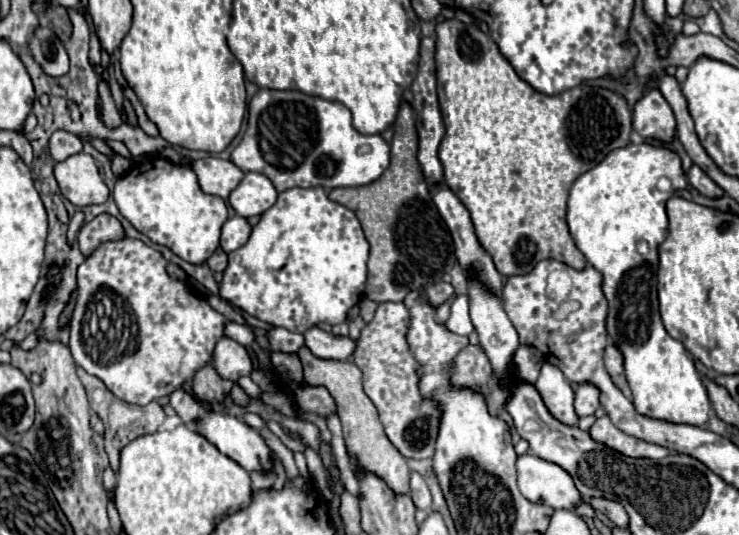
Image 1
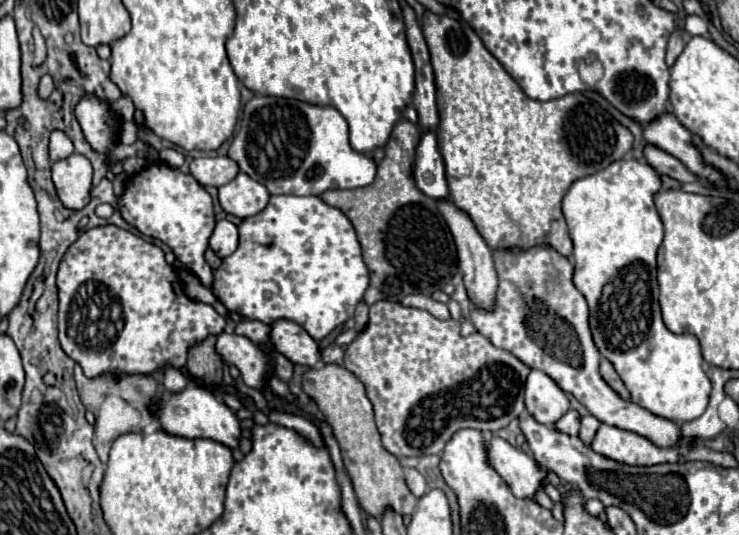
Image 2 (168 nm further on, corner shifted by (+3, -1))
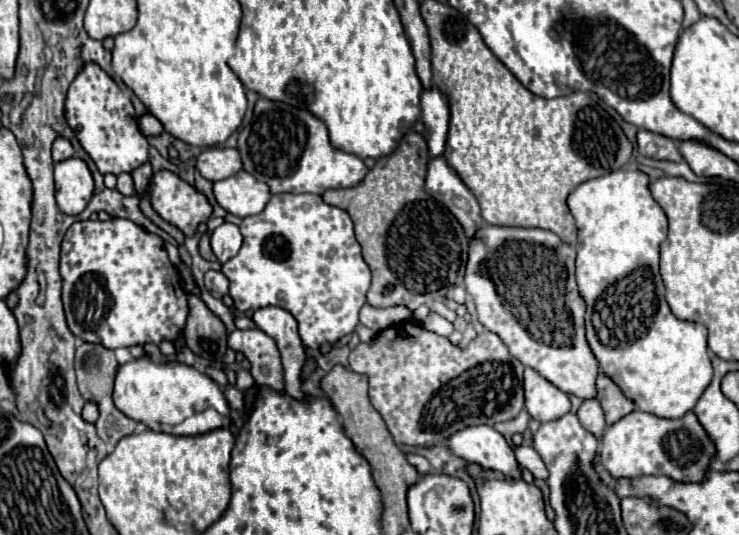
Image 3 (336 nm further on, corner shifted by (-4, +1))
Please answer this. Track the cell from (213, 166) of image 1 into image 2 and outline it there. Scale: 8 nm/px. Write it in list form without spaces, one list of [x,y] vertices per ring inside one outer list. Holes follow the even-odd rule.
[[[199,157],[191,161],[189,169],[191,175],[201,185],[213,185],[213,187],[221,187],[229,183],[239,173],[237,163],[229,157]]]

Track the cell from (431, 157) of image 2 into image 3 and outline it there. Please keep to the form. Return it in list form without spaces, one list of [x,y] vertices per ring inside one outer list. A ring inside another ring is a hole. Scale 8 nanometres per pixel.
[[[424,89],[420,97],[424,137],[428,143],[430,157],[440,157],[446,147],[446,129],[448,129],[448,101],[436,89]]]

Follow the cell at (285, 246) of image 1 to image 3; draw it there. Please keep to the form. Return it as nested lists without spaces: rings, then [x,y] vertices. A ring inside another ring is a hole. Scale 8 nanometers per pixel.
[[[312,193],[272,195],[262,213],[242,219],[240,233],[244,237],[242,249],[236,257],[222,265],[222,273],[230,279],[230,297],[240,313],[268,305],[290,311],[298,321],[302,343],[308,349],[320,349],[324,343],[336,343],[356,329],[358,311],[366,303],[370,287],[370,269],[362,257],[360,243],[356,241],[354,223],[344,209],[328,205],[320,195]]]

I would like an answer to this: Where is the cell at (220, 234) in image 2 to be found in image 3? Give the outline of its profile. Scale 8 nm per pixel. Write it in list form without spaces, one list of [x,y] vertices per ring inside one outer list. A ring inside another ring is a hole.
[[[222,223],[212,231],[212,251],[220,263],[226,263],[242,247],[242,233],[234,223]]]

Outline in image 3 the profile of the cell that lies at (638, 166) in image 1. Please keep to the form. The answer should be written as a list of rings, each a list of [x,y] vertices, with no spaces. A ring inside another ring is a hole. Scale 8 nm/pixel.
[[[618,169],[614,173],[580,183],[568,197],[570,213],[578,227],[576,279],[586,299],[586,337],[600,361],[602,371],[626,393],[640,411],[656,417],[678,419],[692,411],[712,381],[706,327],[680,321],[672,315],[664,299],[660,277],[660,243],[668,233],[668,219],[650,193],[650,177],[638,169]]]

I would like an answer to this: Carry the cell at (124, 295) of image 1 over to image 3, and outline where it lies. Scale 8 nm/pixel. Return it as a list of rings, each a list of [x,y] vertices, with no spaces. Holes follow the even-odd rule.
[[[112,217],[108,221],[78,221],[74,223],[62,241],[62,303],[66,311],[68,329],[82,341],[106,345],[106,349],[134,347],[162,341],[174,343],[188,317],[188,293],[184,291],[182,277],[176,265],[170,263],[164,239],[144,231],[130,219]]]

